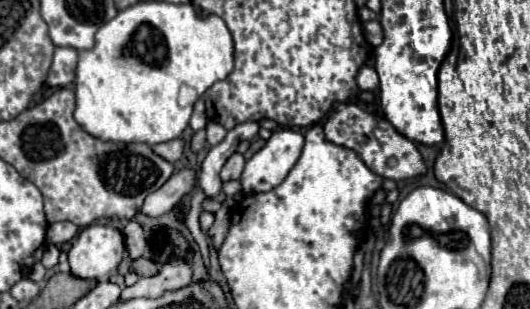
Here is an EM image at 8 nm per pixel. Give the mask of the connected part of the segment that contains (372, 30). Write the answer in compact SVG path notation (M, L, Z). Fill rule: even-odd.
M378 20L362 23L366 38L374 47L383 42L383 29Z

